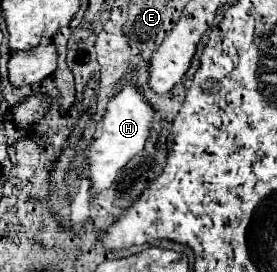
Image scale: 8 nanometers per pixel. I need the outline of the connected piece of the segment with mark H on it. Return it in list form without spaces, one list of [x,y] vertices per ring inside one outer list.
[[[123,84],[123,88],[117,92],[117,96],[109,102],[107,112],[103,116],[103,136],[93,140],[87,148],[85,162],[89,164],[85,170],[79,172],[79,176],[89,176],[91,186],[101,192],[109,188],[121,168],[127,166],[127,162],[141,154],[145,150],[145,144],[151,136],[151,126],[155,118],[155,106],[145,98],[145,94],[135,84]]]

